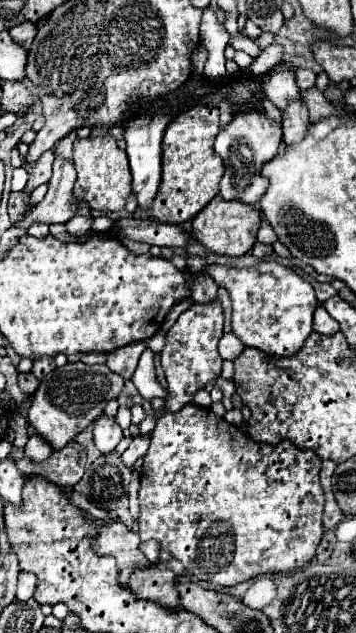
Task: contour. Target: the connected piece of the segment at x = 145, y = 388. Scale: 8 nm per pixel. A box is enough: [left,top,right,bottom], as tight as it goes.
[133,349,167,401]

